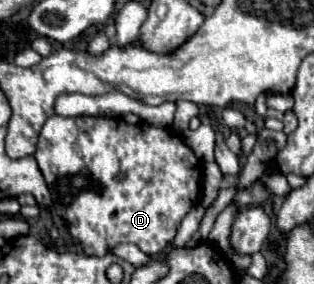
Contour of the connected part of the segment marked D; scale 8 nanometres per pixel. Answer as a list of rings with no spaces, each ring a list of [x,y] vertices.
[[[55,114],[47,118],[41,128],[35,160],[53,196],[51,212],[59,214],[71,224],[71,236],[77,238],[85,246],[85,252],[91,256],[103,256],[111,250],[111,246],[121,242],[137,244],[149,256],[159,254],[175,238],[179,222],[187,210],[199,202],[201,162],[171,128],[165,132],[163,128],[151,126],[147,122],[131,126],[121,118],[69,118]]]

